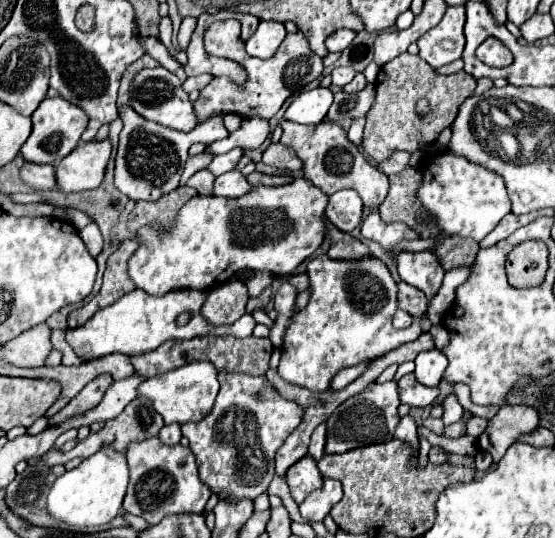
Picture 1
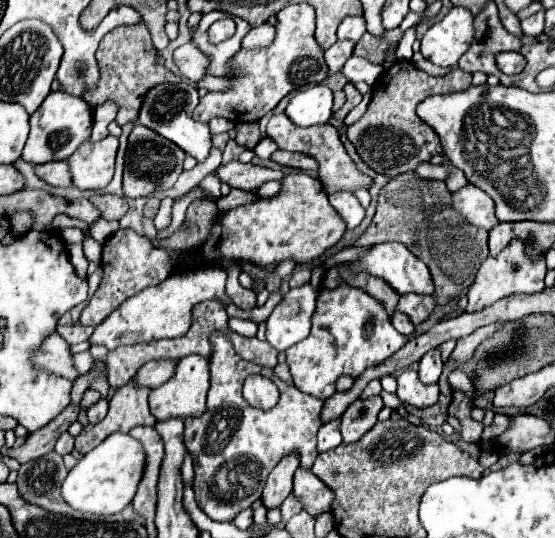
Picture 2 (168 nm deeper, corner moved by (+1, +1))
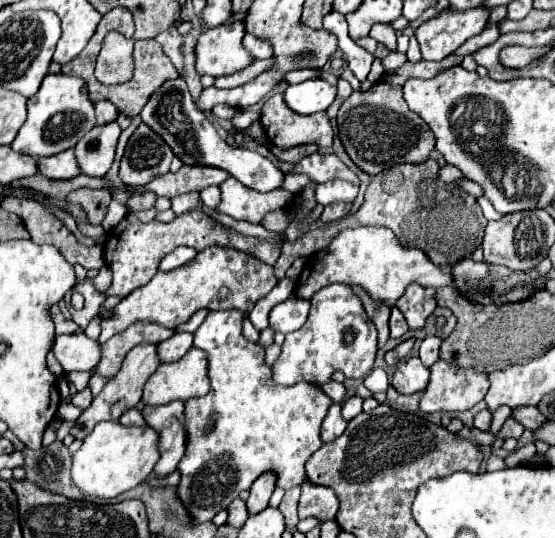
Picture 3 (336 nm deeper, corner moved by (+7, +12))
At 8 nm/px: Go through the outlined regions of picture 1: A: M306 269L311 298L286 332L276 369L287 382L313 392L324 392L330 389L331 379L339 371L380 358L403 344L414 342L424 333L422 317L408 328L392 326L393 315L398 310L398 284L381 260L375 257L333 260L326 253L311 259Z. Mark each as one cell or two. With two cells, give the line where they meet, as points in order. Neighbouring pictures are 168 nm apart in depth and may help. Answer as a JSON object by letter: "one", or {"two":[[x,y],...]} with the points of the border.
{"A":"one"}

